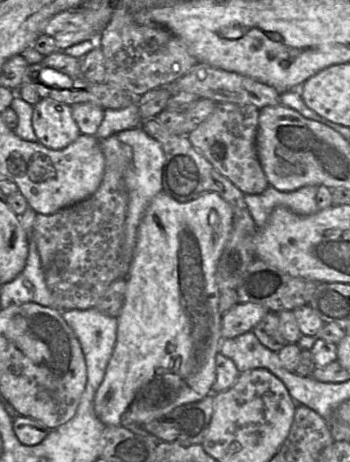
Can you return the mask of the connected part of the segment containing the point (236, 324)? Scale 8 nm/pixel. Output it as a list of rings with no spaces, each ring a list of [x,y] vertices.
[[[255,303],[236,304],[223,314],[221,335],[224,339],[235,338],[252,331],[269,312],[267,308]]]

